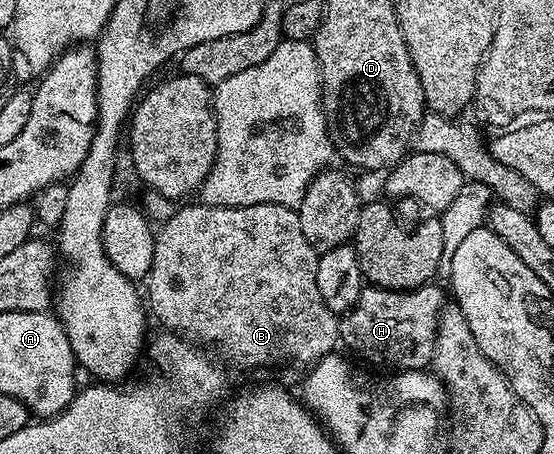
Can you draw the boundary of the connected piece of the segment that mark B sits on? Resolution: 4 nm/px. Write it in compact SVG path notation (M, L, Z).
M273 202L266 204L250 204L249 206L184 206L173 209L168 217L156 230L154 244L154 264L146 279L146 306L161 322L165 331L183 336L197 344L203 344L213 351L221 350L232 362L240 366L304 366L311 368L337 349L340 342L340 318L322 300L322 292L318 292L318 251L302 236L300 215L293 207L279 206Z

